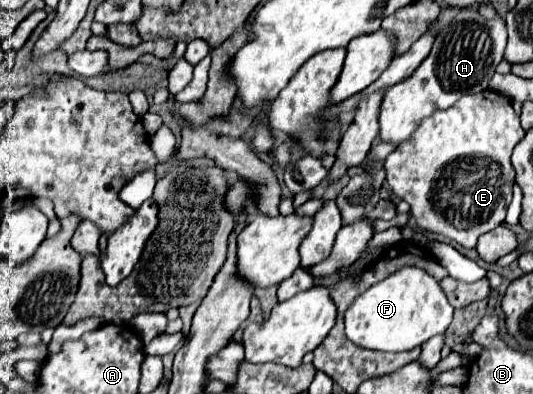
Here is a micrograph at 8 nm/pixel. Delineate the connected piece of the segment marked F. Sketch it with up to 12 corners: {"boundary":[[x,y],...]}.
{"boundary":[[401,267],[351,303],[363,349],[409,351],[443,333],[439,281]]}

